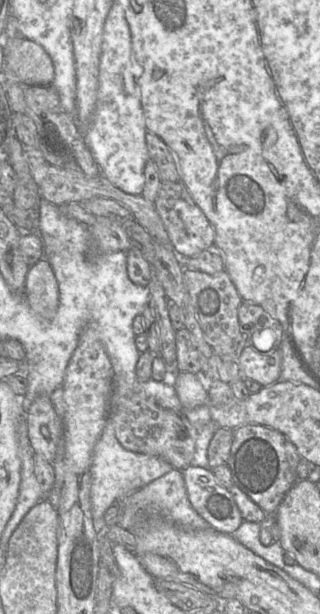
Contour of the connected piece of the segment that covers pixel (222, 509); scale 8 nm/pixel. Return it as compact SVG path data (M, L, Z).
M190 465L182 470L192 508L215 530L232 534L243 522L228 489L216 480L212 469Z

